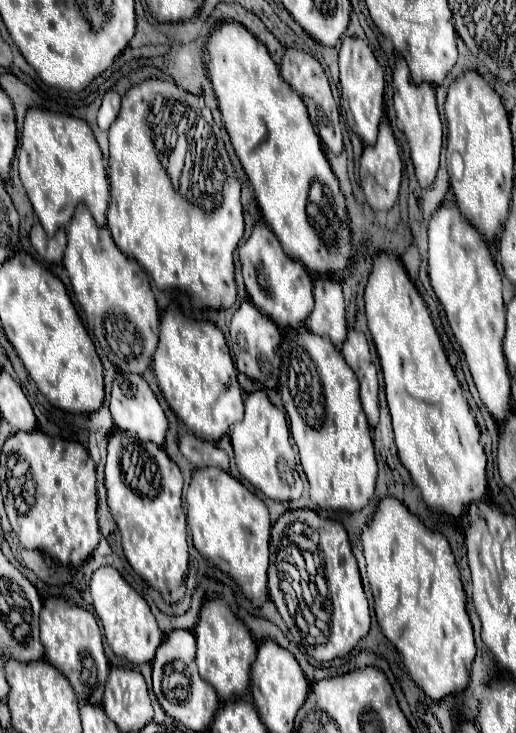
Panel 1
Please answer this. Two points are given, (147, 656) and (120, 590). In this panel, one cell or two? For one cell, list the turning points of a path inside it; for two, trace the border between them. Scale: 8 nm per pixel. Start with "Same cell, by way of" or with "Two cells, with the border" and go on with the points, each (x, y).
Same cell, by way of (136, 639)

